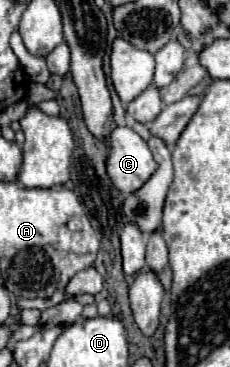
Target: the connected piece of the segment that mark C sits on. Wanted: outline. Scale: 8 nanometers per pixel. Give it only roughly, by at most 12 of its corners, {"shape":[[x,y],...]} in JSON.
{"shape":[[132,128],[110,134],[106,168],[132,194],[156,172],[148,144]]}

